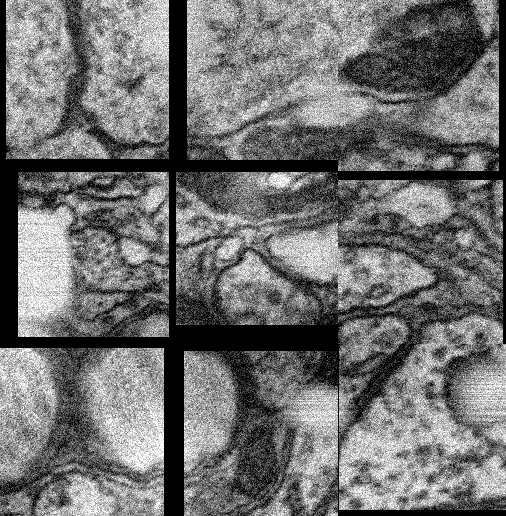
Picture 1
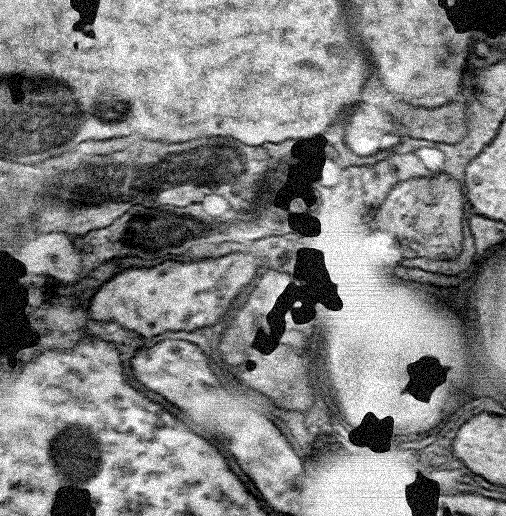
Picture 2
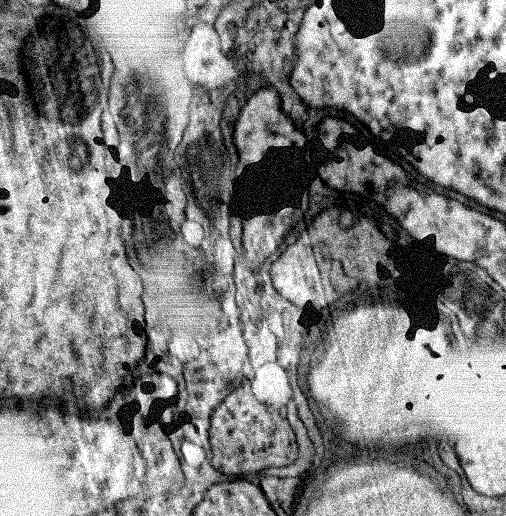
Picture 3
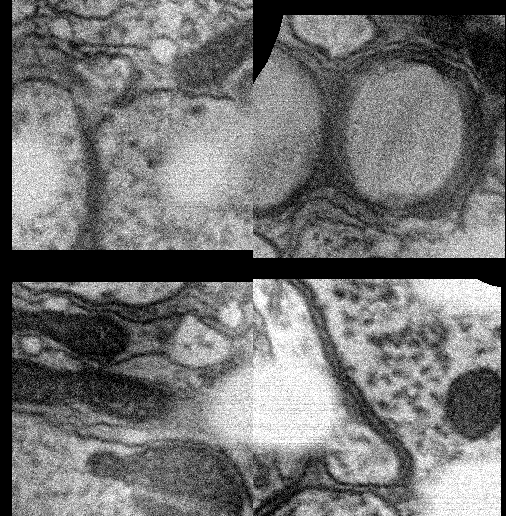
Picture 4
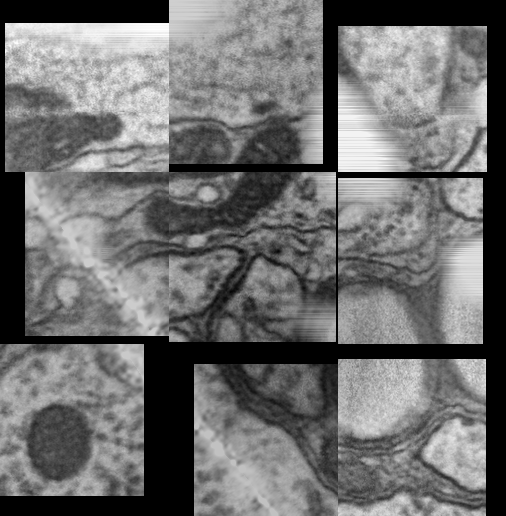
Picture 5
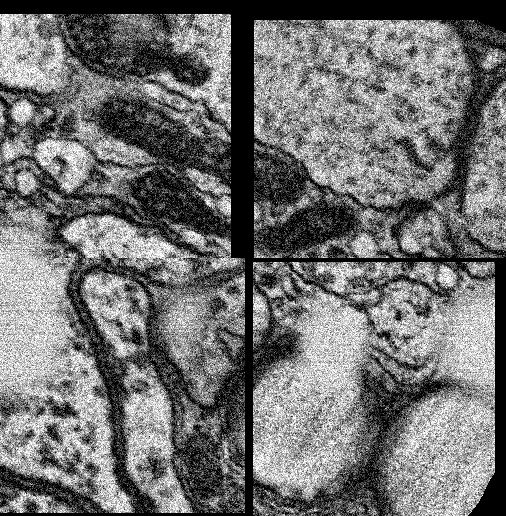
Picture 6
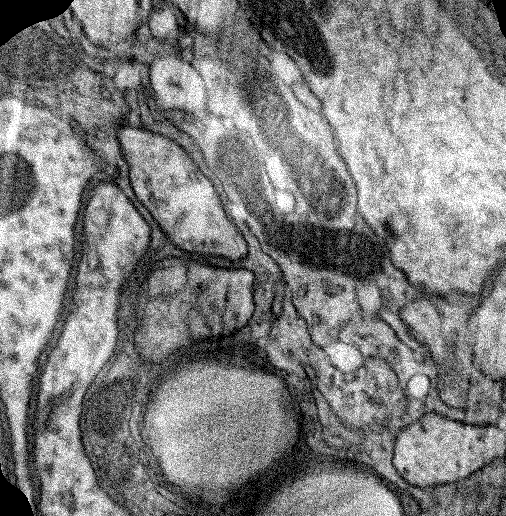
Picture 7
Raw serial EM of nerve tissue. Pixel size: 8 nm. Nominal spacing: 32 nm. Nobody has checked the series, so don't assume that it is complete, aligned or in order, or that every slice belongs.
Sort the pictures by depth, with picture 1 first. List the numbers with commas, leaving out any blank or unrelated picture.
1, 7, 5, 4, 6, 2, 3

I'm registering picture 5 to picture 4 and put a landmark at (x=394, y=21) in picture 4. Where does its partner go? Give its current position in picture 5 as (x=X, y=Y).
(x=407, y=471)

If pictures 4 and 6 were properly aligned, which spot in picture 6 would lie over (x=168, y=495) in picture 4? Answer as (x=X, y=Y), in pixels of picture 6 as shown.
(x=135, y=25)

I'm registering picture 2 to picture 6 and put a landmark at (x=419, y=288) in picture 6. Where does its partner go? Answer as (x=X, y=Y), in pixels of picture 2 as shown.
(x=416, y=184)

